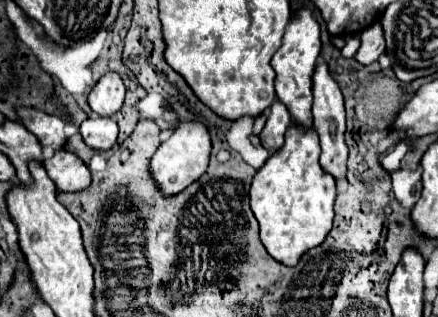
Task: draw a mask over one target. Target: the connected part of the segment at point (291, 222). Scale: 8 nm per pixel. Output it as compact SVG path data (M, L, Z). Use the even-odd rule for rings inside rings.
M292 122L282 148L264 162L250 186L250 206L260 224L262 244L272 258L288 266L294 266L306 250L322 244L332 228L336 180L324 174L318 158L316 130Z

